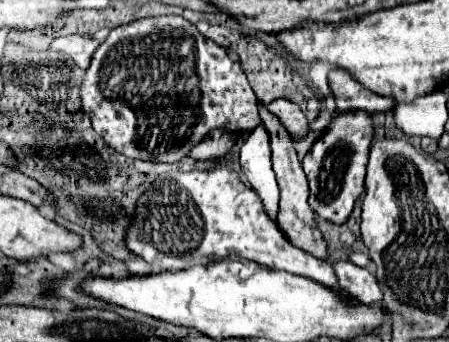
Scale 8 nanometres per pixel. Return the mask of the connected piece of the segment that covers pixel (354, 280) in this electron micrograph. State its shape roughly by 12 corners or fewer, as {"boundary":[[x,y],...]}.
{"boundary":[[334,262],[340,286],[358,302],[382,300],[376,278],[366,268]]}

